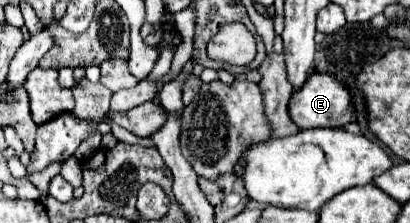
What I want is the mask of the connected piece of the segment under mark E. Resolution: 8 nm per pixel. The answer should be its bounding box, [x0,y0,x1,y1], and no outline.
[290,72,356,128]

